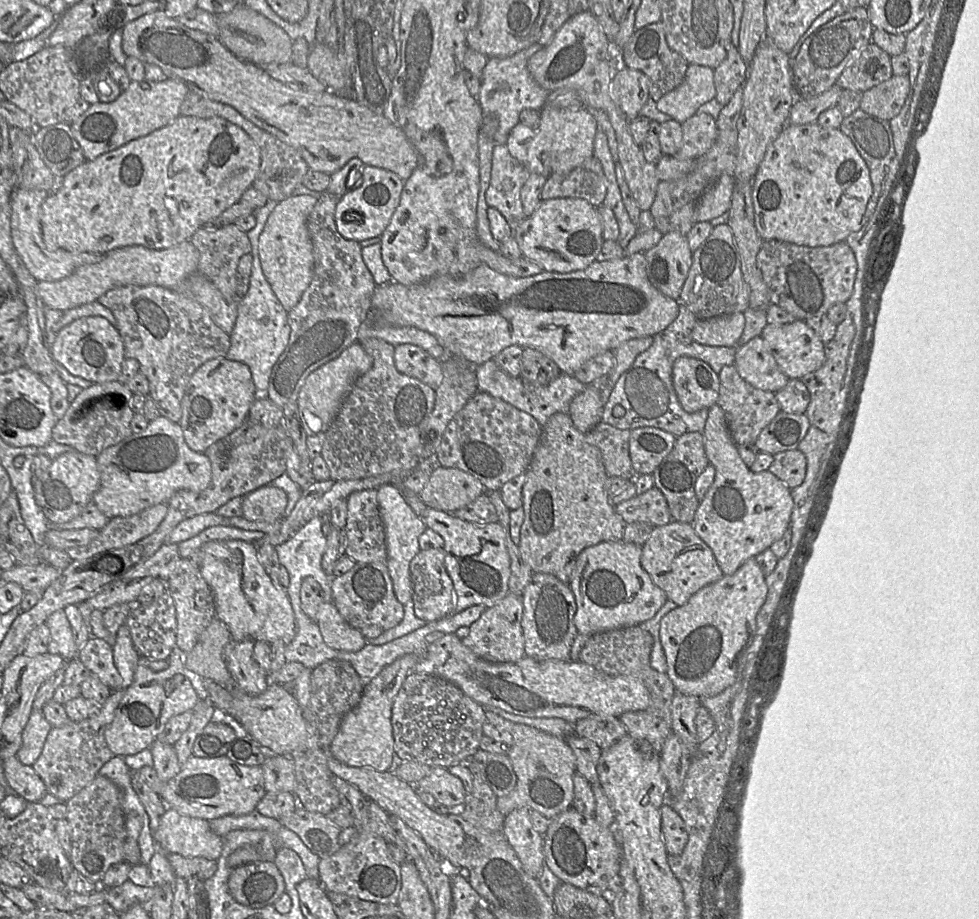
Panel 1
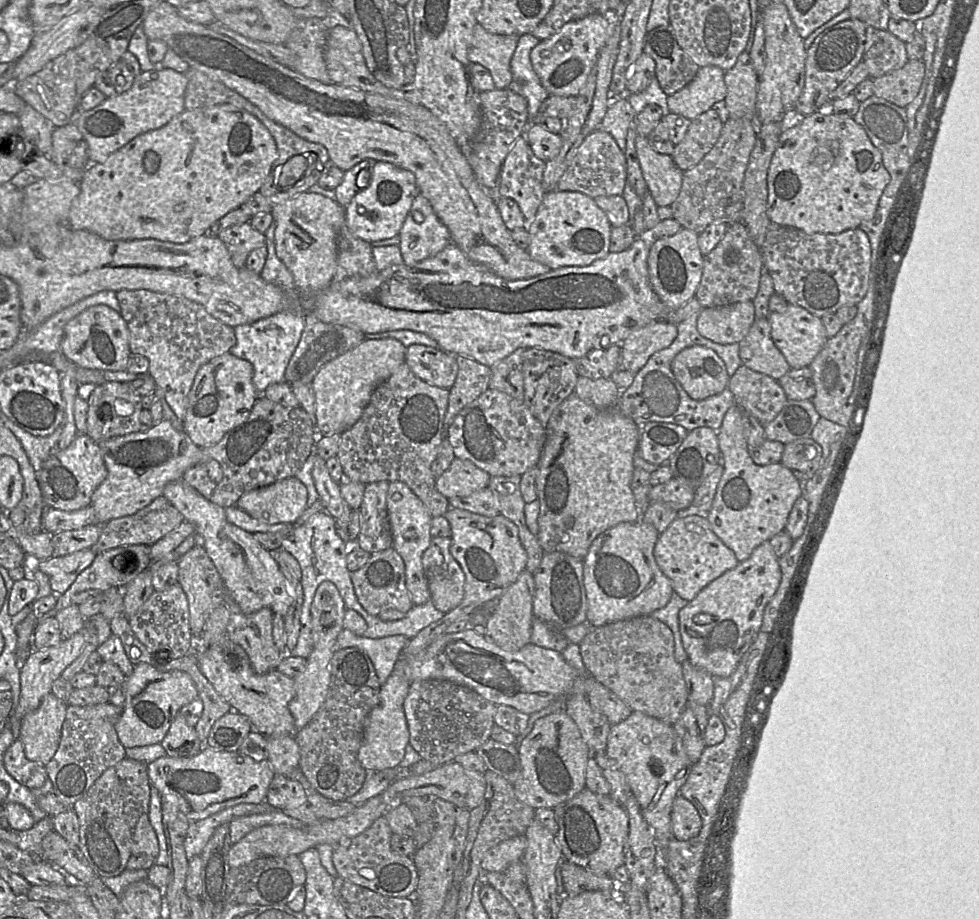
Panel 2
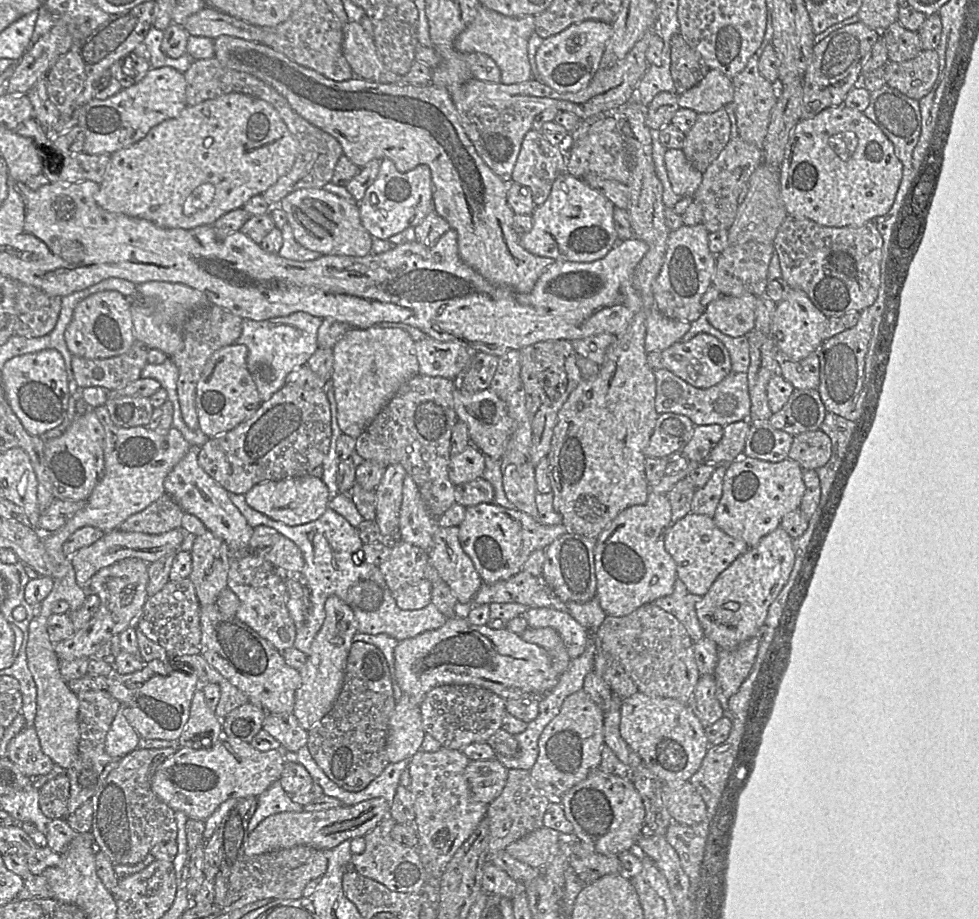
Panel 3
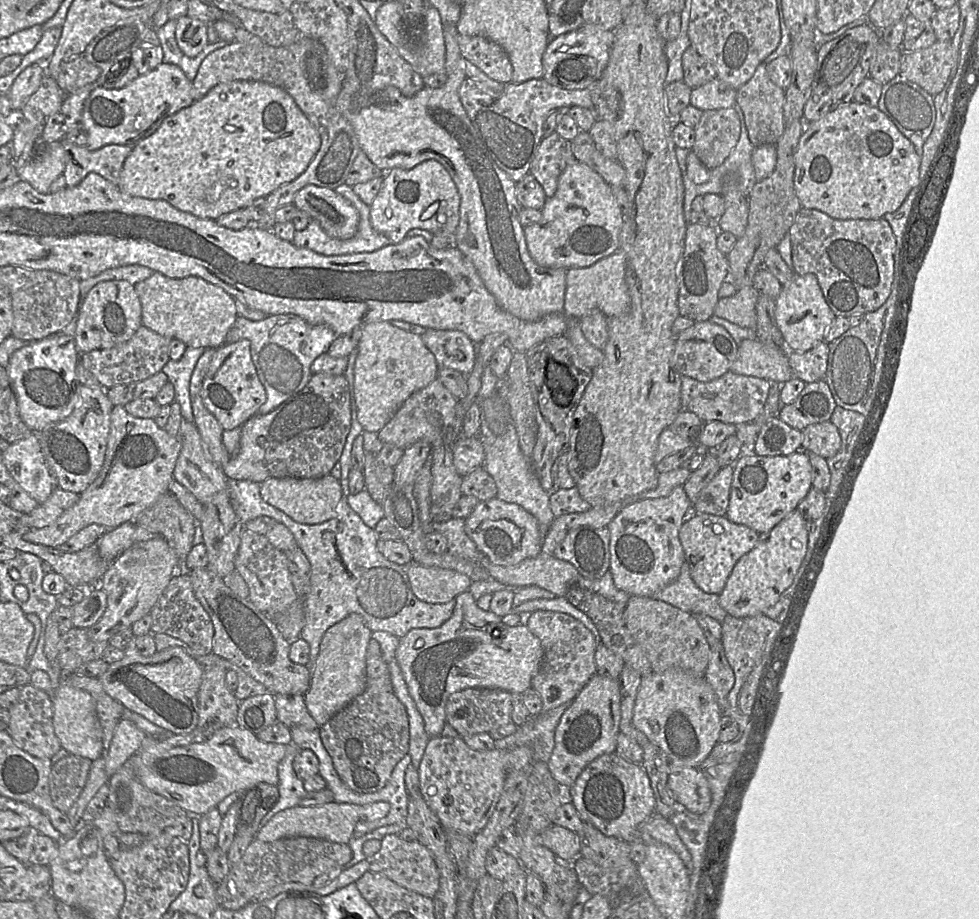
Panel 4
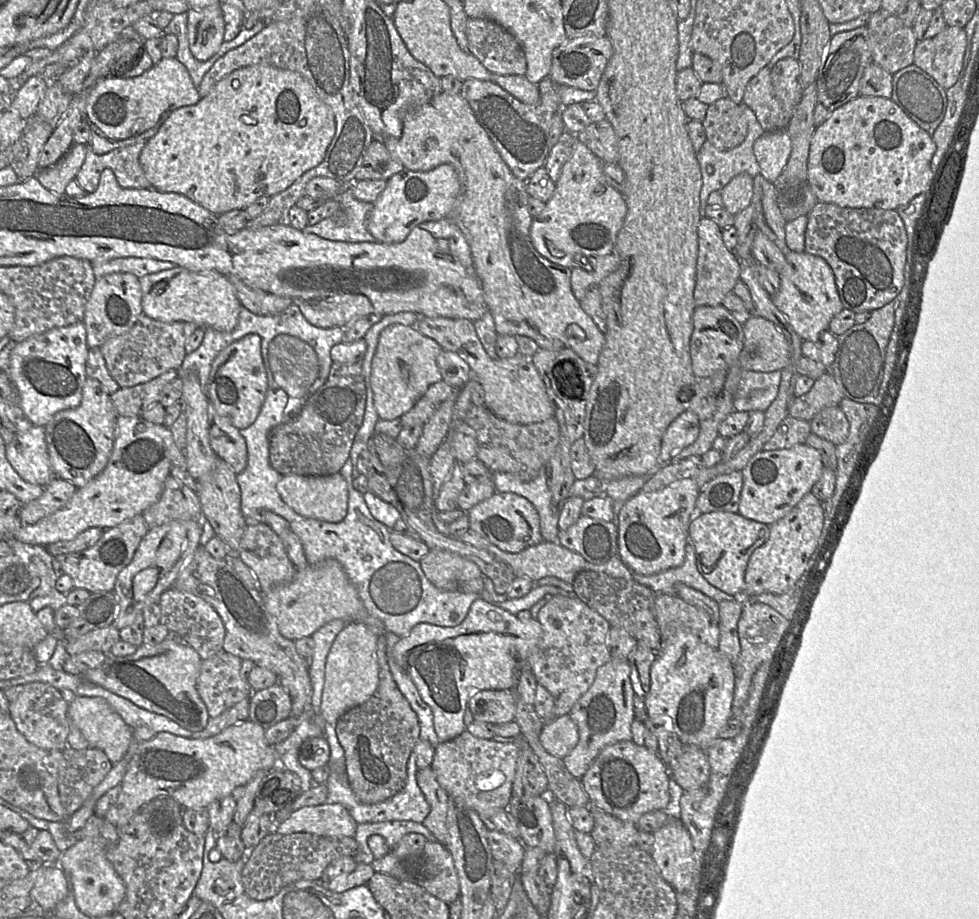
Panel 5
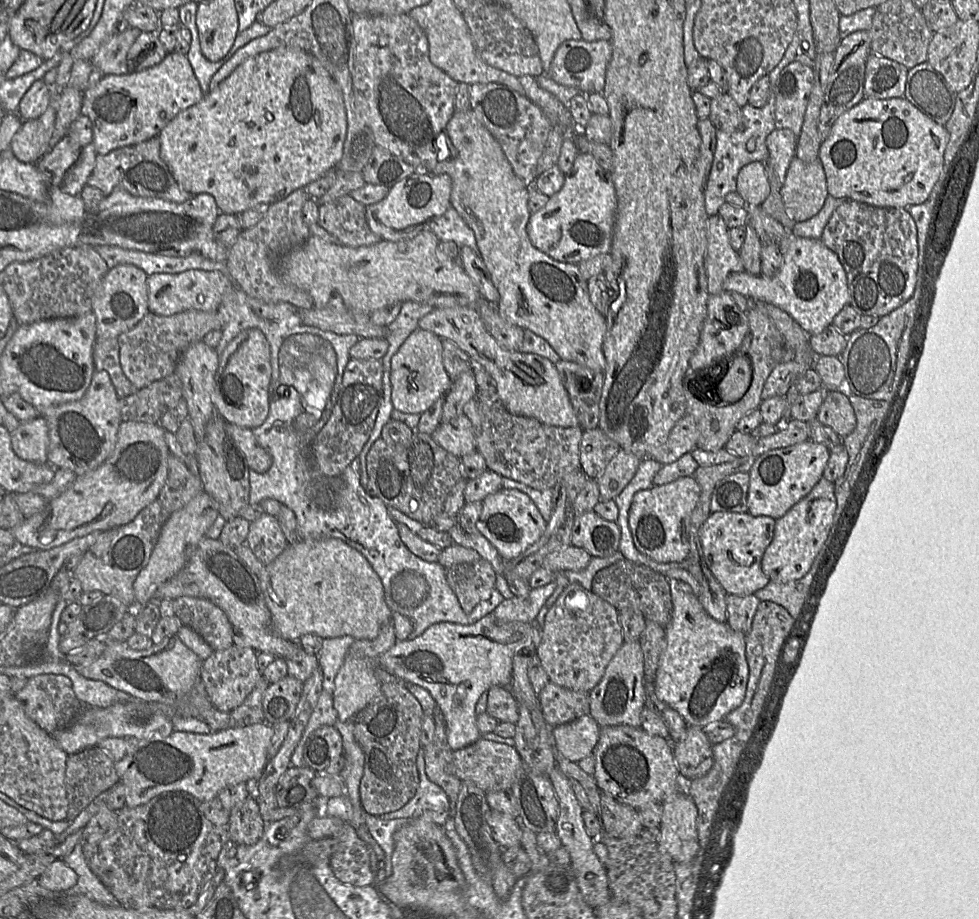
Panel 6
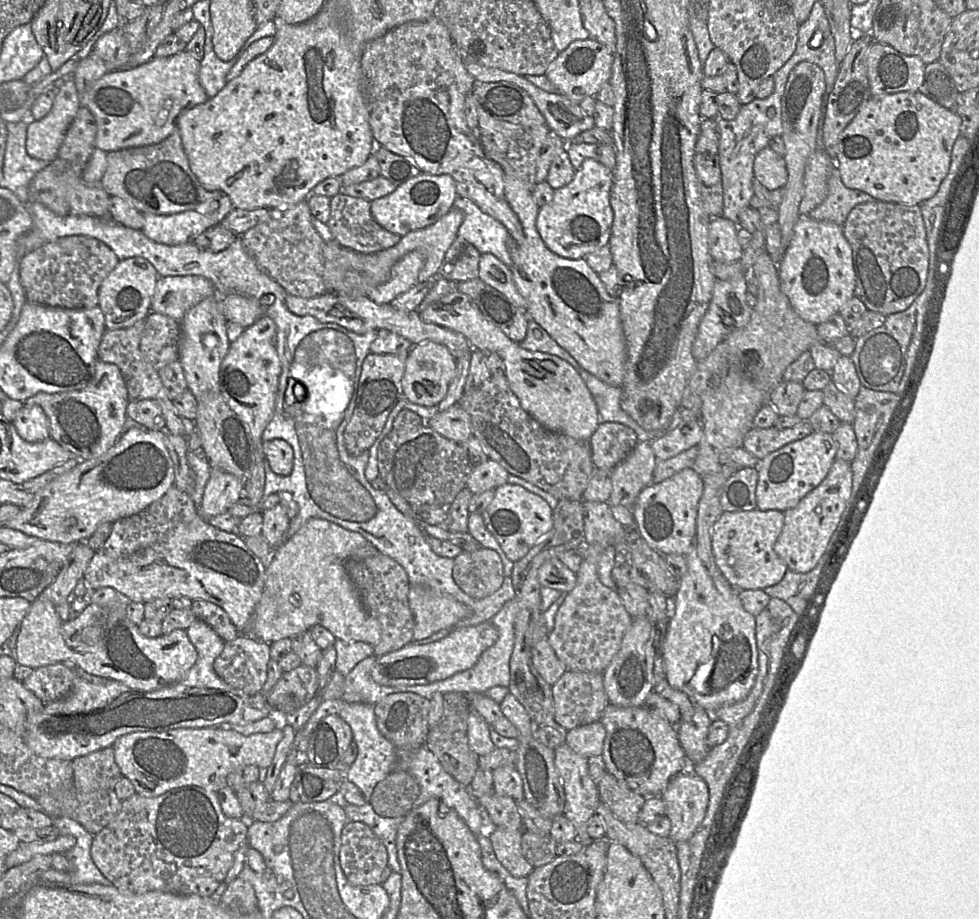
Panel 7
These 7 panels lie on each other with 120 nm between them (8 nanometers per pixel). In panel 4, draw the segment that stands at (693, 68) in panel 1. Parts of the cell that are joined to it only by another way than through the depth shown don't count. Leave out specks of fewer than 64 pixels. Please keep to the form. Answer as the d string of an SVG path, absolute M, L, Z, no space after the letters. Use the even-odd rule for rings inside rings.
M715 77L703 86L692 89L690 105L702 110L733 107L737 90Z

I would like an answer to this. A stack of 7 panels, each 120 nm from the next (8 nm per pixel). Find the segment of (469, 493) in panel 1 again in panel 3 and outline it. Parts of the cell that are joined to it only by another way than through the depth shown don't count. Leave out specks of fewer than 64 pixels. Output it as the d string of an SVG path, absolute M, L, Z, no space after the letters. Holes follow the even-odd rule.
M469 444L465 450L450 458L448 476L458 486L483 476L485 456L475 446Z

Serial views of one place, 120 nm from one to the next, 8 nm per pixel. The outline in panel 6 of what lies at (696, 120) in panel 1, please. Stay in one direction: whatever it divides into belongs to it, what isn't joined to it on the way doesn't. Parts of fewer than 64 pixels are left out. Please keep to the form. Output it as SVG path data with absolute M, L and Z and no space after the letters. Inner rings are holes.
M721 93L712 100L708 119L717 131L734 133L743 129L742 109L729 93Z

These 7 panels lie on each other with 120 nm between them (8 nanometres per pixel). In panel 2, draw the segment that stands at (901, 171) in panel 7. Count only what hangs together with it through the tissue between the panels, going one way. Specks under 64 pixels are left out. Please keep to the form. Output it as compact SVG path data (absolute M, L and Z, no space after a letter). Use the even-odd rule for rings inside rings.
M829 106L787 124L779 138L767 174L767 216L772 223L798 228L808 234L839 234L871 220L890 182L881 152L852 117L834 114Z

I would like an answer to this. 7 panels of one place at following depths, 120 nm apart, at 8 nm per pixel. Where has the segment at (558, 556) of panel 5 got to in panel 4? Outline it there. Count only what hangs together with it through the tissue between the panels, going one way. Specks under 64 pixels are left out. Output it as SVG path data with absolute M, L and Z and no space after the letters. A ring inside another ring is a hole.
M478 548L477 550L482 557L481 565L491 577L510 588L534 585L552 592L555 596L565 596L568 589L582 577L570 562L558 559L552 554L539 553L515 565L502 566L491 563L484 553Z

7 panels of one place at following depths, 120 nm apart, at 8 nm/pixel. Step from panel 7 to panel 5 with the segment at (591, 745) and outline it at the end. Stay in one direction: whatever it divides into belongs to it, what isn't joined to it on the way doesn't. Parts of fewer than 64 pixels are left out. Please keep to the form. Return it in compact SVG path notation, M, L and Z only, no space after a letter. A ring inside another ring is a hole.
M569 715L545 723L539 736L540 742L548 753L563 759L578 743L577 725Z

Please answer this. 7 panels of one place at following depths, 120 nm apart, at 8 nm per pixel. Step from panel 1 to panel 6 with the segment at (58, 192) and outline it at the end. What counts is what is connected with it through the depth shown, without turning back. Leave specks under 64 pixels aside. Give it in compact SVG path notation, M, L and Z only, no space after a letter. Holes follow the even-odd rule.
M285 46L246 59L218 87L205 94L200 102L179 112L160 131L158 137L161 144L160 156L183 190L192 195L210 194L215 198L220 213L240 215L259 204L273 204L287 197L294 190L305 188L309 183L333 171L342 157L346 133L347 116L339 85L312 54L296 46Z

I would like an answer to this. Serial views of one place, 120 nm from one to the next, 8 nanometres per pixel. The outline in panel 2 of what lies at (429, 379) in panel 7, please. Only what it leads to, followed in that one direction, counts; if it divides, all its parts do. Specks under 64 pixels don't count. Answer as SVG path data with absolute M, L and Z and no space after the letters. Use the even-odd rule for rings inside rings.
M364 338L358 345L326 363L311 382L318 436L342 434L351 428L360 419L373 391L405 363L406 348L394 338Z

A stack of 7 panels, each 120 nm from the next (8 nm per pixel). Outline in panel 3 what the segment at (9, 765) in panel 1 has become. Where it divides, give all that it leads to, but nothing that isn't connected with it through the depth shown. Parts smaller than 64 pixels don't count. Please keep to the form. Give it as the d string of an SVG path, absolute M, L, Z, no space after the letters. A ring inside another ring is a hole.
M26 721L25 726L22 728L22 730L8 743L6 749L6 756L19 768L19 770L25 776L31 779L48 774L54 767L54 762L51 760L49 756L44 754L44 752L41 749L40 741L35 728L33 726L27 726Z

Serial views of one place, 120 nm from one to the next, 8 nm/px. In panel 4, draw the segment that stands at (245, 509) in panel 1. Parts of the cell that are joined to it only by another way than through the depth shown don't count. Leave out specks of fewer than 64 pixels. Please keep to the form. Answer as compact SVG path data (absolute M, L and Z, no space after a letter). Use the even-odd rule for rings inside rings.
M333 475L318 478L268 478L260 483L262 499L301 524L320 524L333 518L343 497L339 479Z

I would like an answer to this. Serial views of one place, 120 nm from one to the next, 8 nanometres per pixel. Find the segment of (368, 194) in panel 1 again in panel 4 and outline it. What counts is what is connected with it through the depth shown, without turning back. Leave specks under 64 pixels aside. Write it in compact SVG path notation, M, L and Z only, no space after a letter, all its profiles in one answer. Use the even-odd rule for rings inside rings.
M426 160L412 169L393 168L383 172L380 190L369 205L373 230L386 237L390 244L402 242L414 228L440 232L448 237L449 246L455 246L459 194L447 169L438 161Z

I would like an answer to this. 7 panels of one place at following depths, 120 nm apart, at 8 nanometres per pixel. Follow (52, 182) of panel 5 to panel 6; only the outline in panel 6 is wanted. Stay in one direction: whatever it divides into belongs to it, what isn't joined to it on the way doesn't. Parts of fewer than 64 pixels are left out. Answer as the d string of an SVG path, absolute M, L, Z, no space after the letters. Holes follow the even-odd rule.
M91 142L82 147L77 162L67 171L60 189L69 195L80 195L96 163L97 151Z

